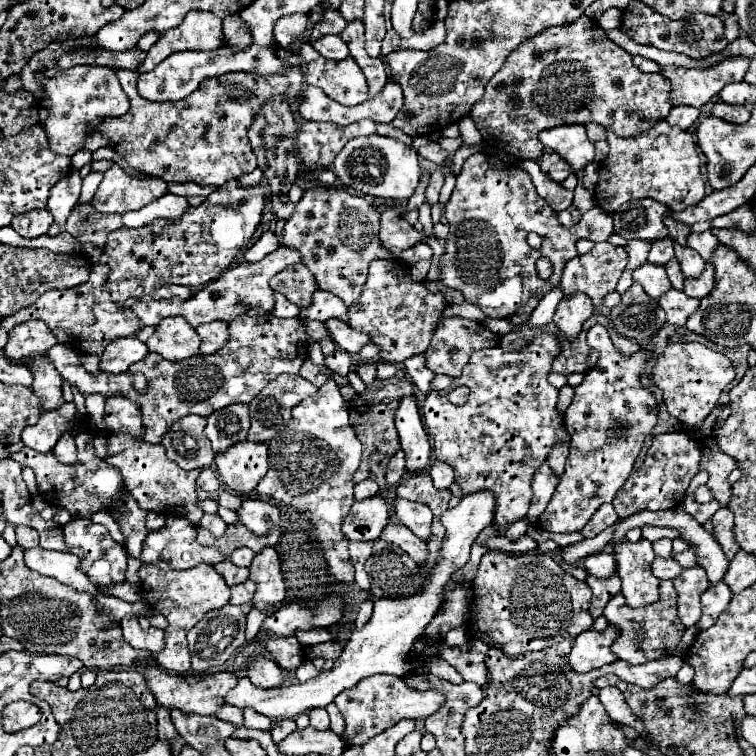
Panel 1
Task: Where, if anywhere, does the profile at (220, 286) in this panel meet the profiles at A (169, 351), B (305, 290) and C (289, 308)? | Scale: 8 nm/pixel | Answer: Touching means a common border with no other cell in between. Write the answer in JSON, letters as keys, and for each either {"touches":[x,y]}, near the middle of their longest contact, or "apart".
{"A":{"touches":[176,316]},"B":{"touches":[279,272]},"C":{"touches":[273,301]}}

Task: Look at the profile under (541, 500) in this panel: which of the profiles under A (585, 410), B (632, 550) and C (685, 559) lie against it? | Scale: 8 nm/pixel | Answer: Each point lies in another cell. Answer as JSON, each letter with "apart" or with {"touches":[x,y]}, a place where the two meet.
{"A":{"touches":[548,502]},"B":"apart","C":"apart"}

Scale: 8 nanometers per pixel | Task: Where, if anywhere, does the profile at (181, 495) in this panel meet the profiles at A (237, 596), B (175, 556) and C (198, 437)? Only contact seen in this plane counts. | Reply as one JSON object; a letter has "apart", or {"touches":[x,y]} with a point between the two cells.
{"A":"apart","B":{"touches":[183,519]},"C":{"touches":[176,462]}}

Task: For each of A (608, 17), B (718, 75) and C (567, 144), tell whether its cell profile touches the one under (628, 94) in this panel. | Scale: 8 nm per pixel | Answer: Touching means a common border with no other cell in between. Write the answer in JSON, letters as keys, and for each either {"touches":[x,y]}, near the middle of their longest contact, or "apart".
{"A":{"touches":[599,25]},"B":{"touches":[670,86]},"C":{"touches":[555,126]}}

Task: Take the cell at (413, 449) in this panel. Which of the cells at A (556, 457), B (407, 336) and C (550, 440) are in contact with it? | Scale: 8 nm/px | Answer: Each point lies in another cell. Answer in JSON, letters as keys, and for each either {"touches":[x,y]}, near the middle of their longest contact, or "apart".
{"A":"apart","B":"apart","C":{"touches":[424,426]}}

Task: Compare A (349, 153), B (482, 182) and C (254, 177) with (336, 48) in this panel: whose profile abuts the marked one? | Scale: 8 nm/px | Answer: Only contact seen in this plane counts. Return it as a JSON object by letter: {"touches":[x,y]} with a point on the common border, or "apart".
{"A":"apart","B":"apart","C":"apart"}

